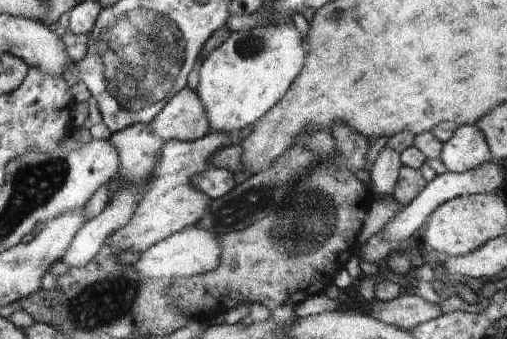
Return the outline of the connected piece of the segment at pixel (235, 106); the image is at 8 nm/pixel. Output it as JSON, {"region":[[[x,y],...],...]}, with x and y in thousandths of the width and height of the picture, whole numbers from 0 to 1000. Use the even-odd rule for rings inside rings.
{"region":[[[576,62],[460,91],[436,136],[408,159],[393,195],[387,271],[404,307],[416,386],[440,389],[456,422],[467,422],[471,383],[501,366],[550,301],[598,201],[602,147],[590,106]]]}

